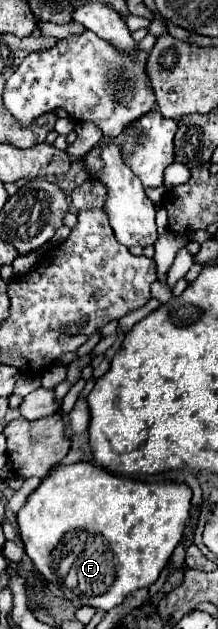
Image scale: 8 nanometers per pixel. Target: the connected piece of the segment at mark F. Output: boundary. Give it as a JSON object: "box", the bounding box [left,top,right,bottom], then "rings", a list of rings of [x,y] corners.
{"box":[18,463,192,609],"rings":[[[72,463],[72,465],[56,465],[46,479],[38,485],[38,489],[28,497],[26,505],[18,511],[18,525],[20,525],[20,537],[24,543],[26,555],[32,559],[36,571],[52,585],[56,585],[68,601],[80,601],[80,605],[90,605],[96,609],[112,609],[124,601],[126,595],[134,593],[136,589],[152,585],[160,571],[166,567],[174,547],[180,543],[184,529],[190,521],[190,503],[192,503],[192,491],[186,483],[150,483],[150,481],[136,481],[136,479],[122,479],[110,473],[104,473],[96,469],[92,463]]]}

